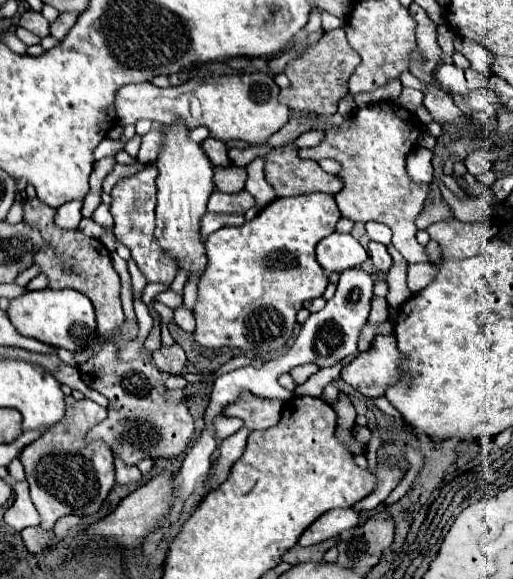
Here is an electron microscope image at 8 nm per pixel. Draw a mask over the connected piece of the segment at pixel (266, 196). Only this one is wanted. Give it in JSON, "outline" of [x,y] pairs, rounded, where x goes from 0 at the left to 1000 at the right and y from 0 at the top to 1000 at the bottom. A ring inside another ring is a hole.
{"outline":[[[501,271],[480,287],[481,311],[478,328],[483,330],[513,358],[534,347],[540,339],[515,304],[515,275]]]}

